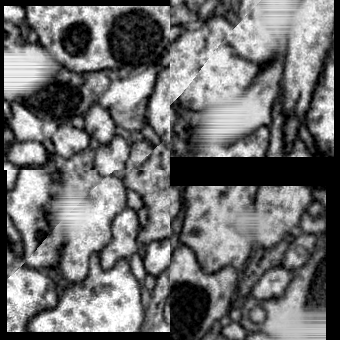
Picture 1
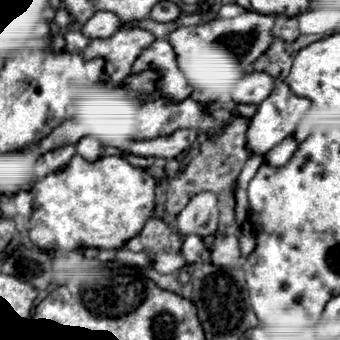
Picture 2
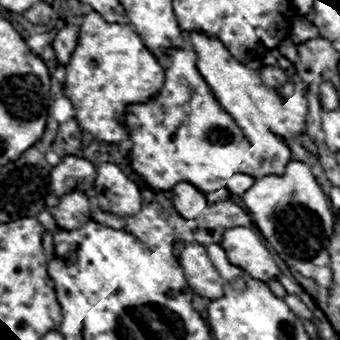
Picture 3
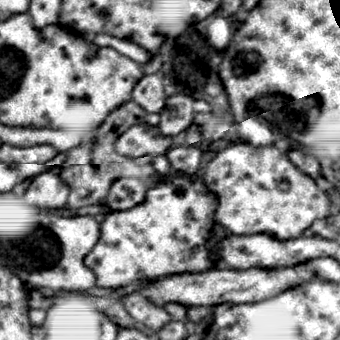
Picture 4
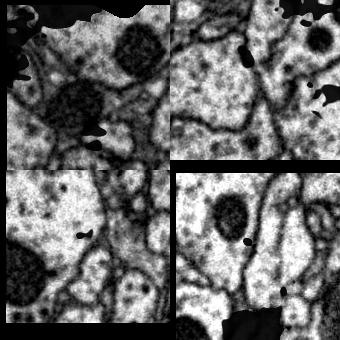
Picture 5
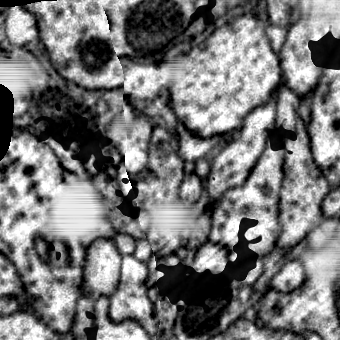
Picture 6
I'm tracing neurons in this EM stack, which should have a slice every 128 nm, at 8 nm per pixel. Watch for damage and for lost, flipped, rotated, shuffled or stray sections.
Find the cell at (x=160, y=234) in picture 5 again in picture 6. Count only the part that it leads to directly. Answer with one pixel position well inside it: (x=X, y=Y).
(x=192, y=188)

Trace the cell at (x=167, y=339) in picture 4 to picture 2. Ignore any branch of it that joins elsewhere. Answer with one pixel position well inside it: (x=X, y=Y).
(x=76, y=42)

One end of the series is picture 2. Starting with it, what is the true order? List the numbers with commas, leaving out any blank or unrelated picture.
2, 6, 1, 4, 3, 5

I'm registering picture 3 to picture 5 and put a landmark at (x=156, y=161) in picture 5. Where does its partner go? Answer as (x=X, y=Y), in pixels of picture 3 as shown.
(x=115, y=154)

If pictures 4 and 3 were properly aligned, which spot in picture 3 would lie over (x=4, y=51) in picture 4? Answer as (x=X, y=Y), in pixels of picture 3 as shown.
(x=130, y=339)

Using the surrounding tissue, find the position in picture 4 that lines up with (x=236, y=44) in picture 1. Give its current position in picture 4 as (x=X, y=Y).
(x=276, y=208)

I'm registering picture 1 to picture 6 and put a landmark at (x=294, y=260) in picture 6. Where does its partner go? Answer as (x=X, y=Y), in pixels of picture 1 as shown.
(x=273, y=271)

